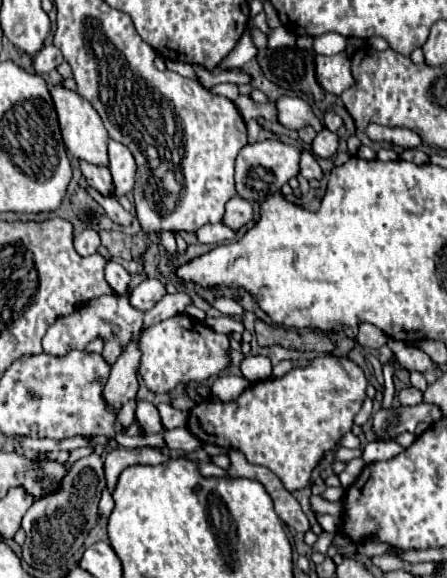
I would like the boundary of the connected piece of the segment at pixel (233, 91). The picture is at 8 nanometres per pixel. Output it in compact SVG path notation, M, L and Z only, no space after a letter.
M235 83L215 85L211 91L213 91L213 93L217 93L217 95L223 95L223 97L227 97L227 99L237 99L237 97L239 97L239 89L237 89L237 85L235 85Z

